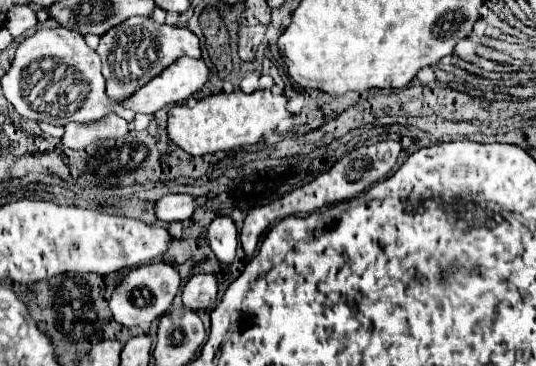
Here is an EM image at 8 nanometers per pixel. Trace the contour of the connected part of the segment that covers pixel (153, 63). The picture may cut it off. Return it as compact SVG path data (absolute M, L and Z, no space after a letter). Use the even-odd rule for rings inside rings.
M130 17L118 27L112 27L112 31L100 37L96 51L102 57L102 75L106 79L106 93L112 103L122 103L128 95L134 95L140 87L144 87L144 83L160 75L178 57L202 57L200 41L190 29L158 25L150 17Z

